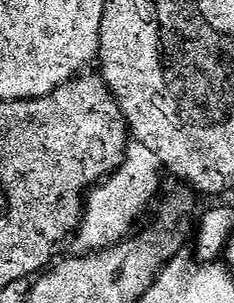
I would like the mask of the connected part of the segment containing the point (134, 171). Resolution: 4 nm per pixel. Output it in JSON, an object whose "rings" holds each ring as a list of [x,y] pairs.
{"rings":[[[133,141],[124,156],[124,163],[116,173],[105,178],[98,186],[92,187],[86,198],[84,221],[74,235],[75,253],[94,254],[105,250],[107,246],[117,246],[133,233],[136,221],[148,210],[148,205],[156,198],[160,190],[162,167],[158,156],[150,152],[140,142]]]}

